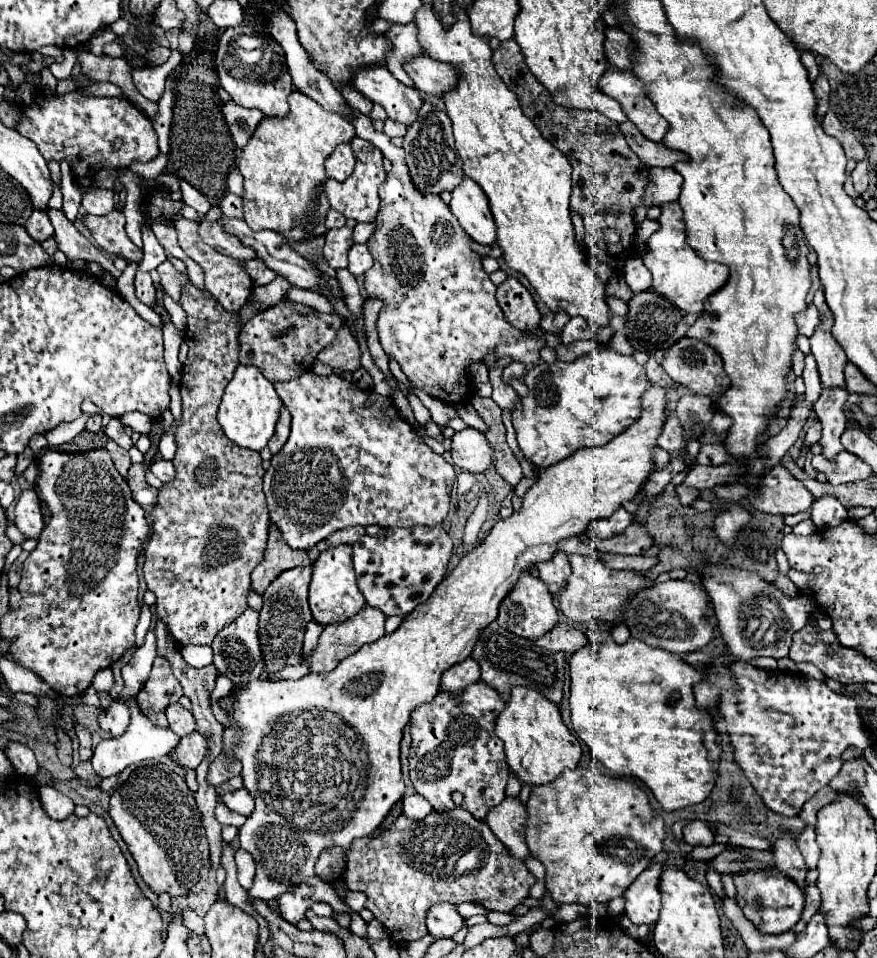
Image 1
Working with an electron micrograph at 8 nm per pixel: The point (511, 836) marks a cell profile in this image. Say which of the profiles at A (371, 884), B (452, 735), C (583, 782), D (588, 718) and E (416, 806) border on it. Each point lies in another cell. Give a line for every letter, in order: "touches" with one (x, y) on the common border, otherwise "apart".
A: touches (503, 843)
B: touches (492, 808)
C: touches (525, 829)
D: apart
E: apart

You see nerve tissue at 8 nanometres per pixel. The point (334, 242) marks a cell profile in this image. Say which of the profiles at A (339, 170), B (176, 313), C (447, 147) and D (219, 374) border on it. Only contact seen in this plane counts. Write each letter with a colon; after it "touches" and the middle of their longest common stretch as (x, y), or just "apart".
A: apart
B: apart
C: apart
D: apart

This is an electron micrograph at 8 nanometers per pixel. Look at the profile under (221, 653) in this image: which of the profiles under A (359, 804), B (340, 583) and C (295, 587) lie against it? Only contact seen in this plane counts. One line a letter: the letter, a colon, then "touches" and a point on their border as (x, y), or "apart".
A: touches (249, 682)
B: apart
C: touches (260, 644)

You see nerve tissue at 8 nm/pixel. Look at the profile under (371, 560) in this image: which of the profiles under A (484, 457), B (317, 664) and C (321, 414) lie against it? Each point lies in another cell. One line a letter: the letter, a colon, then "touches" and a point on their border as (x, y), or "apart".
A: apart
B: touches (377, 608)
C: touches (411, 525)

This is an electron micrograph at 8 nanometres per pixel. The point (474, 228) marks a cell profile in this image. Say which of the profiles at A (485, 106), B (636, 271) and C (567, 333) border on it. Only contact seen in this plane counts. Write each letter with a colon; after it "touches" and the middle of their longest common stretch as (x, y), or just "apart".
A: touches (488, 204)
B: apart
C: apart

